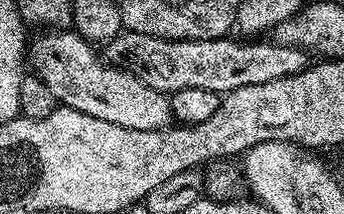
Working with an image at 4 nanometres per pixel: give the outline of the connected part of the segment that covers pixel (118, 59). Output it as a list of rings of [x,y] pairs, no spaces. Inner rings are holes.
[[[121,30],[106,44],[106,55],[117,65],[123,64],[123,59],[129,59],[132,62],[131,70],[139,79],[146,81],[150,89],[165,93],[178,89],[210,89],[217,93],[227,93],[242,89],[242,85],[278,81],[278,77],[290,77],[309,66],[309,56],[298,47],[283,47],[271,41],[241,41],[232,38],[174,41]]]

